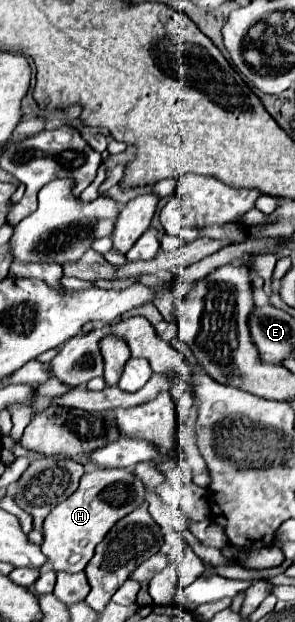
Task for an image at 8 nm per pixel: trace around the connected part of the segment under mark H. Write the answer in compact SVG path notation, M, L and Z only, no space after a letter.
M94 469L84 473L80 487L64 503L56 505L44 521L42 553L54 571L78 573L84 571L88 559L94 555L94 547L106 537L106 533L128 513L138 509L146 501L144 483L128 469Z

